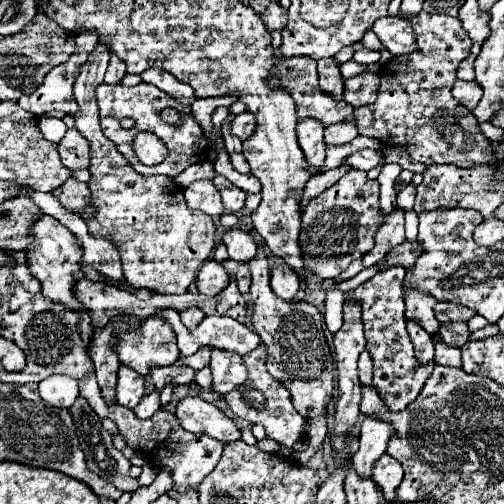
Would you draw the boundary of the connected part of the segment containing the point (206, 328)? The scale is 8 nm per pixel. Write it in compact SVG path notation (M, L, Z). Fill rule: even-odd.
M172 309L156 311L154 315L164 317L164 319L168 319L168 323L172 323L172 329L178 337L178 349L182 355L194 355L198 351L198 347L202 347L202 345L228 349L228 351L246 355L248 351L256 349L256 345L260 345L258 333L248 329L244 323L240 323L232 317L210 315L190 333L182 325L180 313L176 309L174 311Z

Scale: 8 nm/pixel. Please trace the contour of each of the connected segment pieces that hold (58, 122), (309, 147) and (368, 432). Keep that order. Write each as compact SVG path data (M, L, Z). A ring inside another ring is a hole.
M40 117L38 127L40 127L42 135L52 143L58 143L64 137L64 133L68 131L68 127L64 125L62 119L52 119L52 117Z
M300 119L298 125L296 125L296 133L298 133L298 143L308 159L308 163L316 169L320 169L324 165L324 149L326 149L326 143L324 143L324 125L316 119Z
M364 417L360 429L360 449L352 455L354 469L362 477L372 475L374 461L386 451L388 441L394 437L394 433L396 431L392 423L386 423L378 417Z

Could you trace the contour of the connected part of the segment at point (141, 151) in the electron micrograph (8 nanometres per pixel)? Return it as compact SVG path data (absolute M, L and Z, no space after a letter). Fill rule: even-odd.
M136 137L134 153L144 165L158 165L166 159L166 145L158 137Z

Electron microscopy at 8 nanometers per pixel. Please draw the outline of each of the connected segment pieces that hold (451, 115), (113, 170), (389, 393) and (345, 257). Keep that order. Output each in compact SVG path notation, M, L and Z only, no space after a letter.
M420 11L410 17L408 23L416 33L418 49L410 55L392 57L382 65L376 103L354 111L358 133L374 137L384 145L402 145L414 161L424 165L494 165L496 153L492 149L492 141L484 137L476 117L450 93L456 81L458 63L470 55L470 37L464 33L458 19L448 15L430 15Z
M98 43L88 65L84 65L74 83L74 97L80 105L74 119L76 129L90 143L92 163L88 169L92 179L88 185L92 191L92 203L98 209L94 217L86 217L86 223L94 237L112 237L122 257L124 277L132 287L146 287L154 293L184 293L196 279L200 271L198 267L210 259L214 251L216 225L210 215L192 213L184 205L182 187L178 187L170 177L144 177L136 173L118 153L116 145L104 137L98 123L94 91L104 79L108 59L108 47Z
M390 267L376 273L372 279L350 291L354 301L362 307L362 321L364 321L364 335L366 335L366 351L374 363L374 377L372 383L380 393L380 399L388 407L388 411L396 413L406 409L422 391L426 379L432 375L436 361L422 363L414 355L414 345L406 331L406 317L404 317L404 267Z
M348 171L334 187L310 199L302 209L300 249L304 269L320 279L334 279L348 269L352 261L374 247L374 235L384 225L386 215L380 211L380 185L366 177L364 171Z

